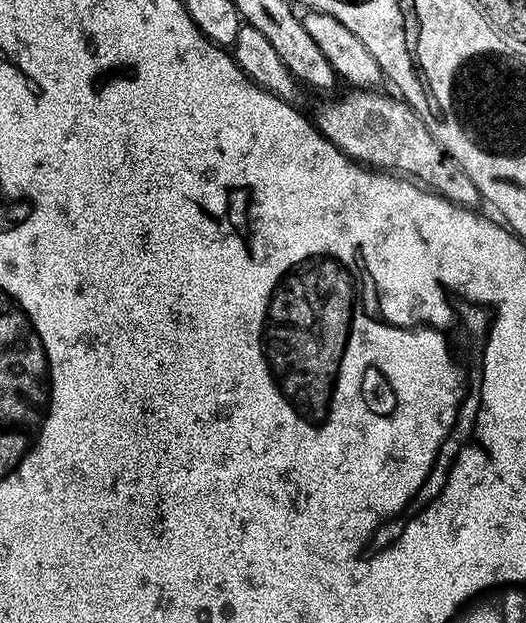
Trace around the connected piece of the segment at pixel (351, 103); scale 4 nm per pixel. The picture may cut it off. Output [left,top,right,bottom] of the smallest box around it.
[314,87,482,206]

